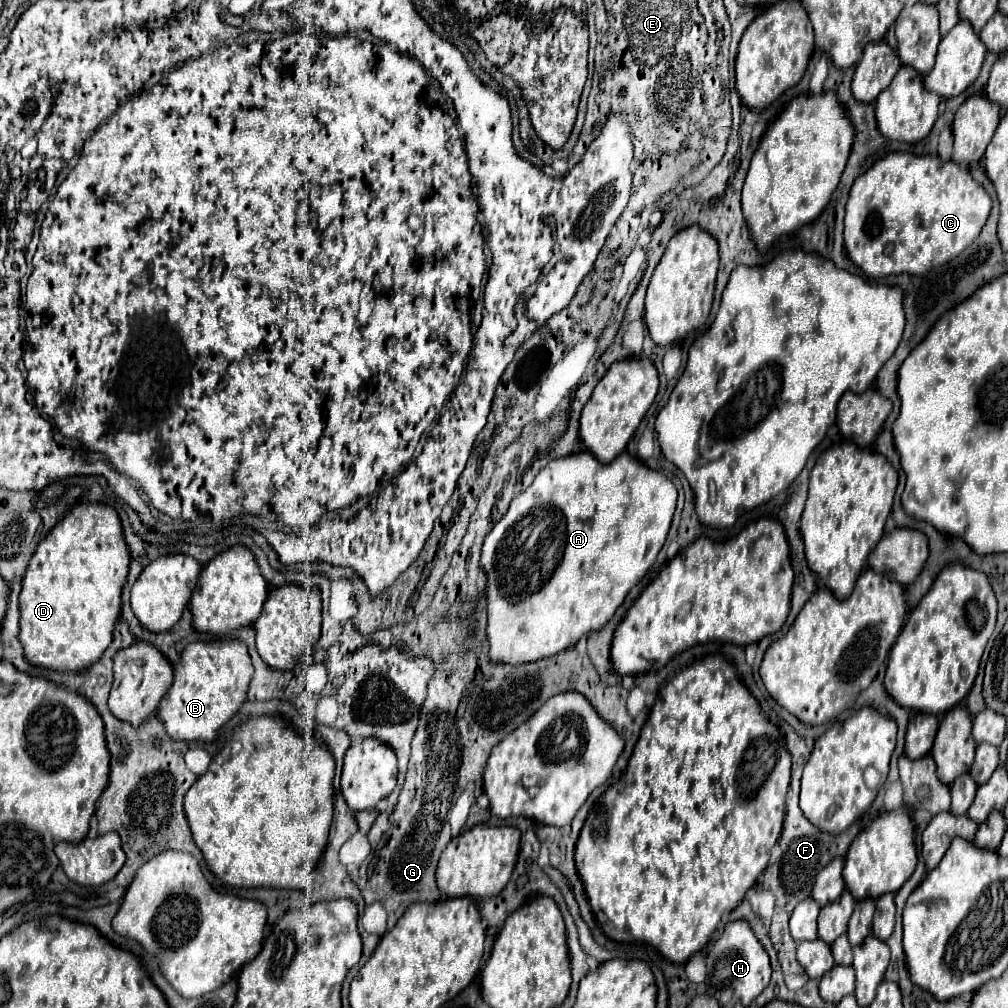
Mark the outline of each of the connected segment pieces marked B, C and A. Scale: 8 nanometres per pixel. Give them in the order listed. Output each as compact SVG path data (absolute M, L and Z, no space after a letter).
M240 640L188 644L180 662L174 666L174 682L158 708L168 736L184 742L212 742L218 730L238 714L242 702L246 702L252 672L248 650Z
M892 152L876 160L872 168L854 180L846 204L844 246L850 260L870 278L890 274L928 274L932 268L956 258L976 240L986 224L990 208L990 196L956 162L942 162L938 156Z
M588 450L550 460L540 470L534 484L512 500L508 512L494 524L494 528L488 532L488 536L484 538L484 544L482 544L480 568L486 572L486 602L488 602L488 606L486 606L486 610L488 610L486 636L488 636L490 662L518 666L518 664L536 662L542 658L552 658L552 656L564 652L566 648L574 646L582 636L602 630L608 624L608 620L614 616L618 606L624 602L628 592L646 576L646 572L654 564L660 548L664 546L664 540L666 540L666 534L668 534L668 528L670 528L670 522L674 516L674 506L676 506L676 486L666 476L662 476L656 470L650 470L646 464L642 464L638 458L630 456L628 452L622 452L610 464L600 464Z

